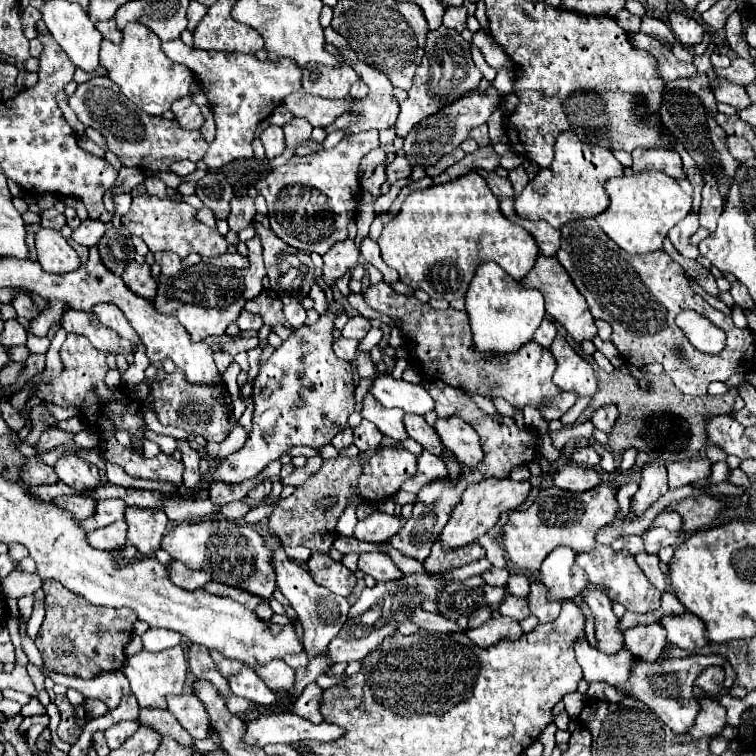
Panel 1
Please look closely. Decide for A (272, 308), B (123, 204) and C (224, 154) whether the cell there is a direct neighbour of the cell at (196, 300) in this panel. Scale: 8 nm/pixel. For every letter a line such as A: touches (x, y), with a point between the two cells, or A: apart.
A: touches (253, 299)
B: apart
C: apart

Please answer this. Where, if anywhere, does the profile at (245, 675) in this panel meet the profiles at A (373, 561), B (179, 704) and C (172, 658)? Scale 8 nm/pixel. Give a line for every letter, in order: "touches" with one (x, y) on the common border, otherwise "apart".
A: apart
B: apart
C: apart

